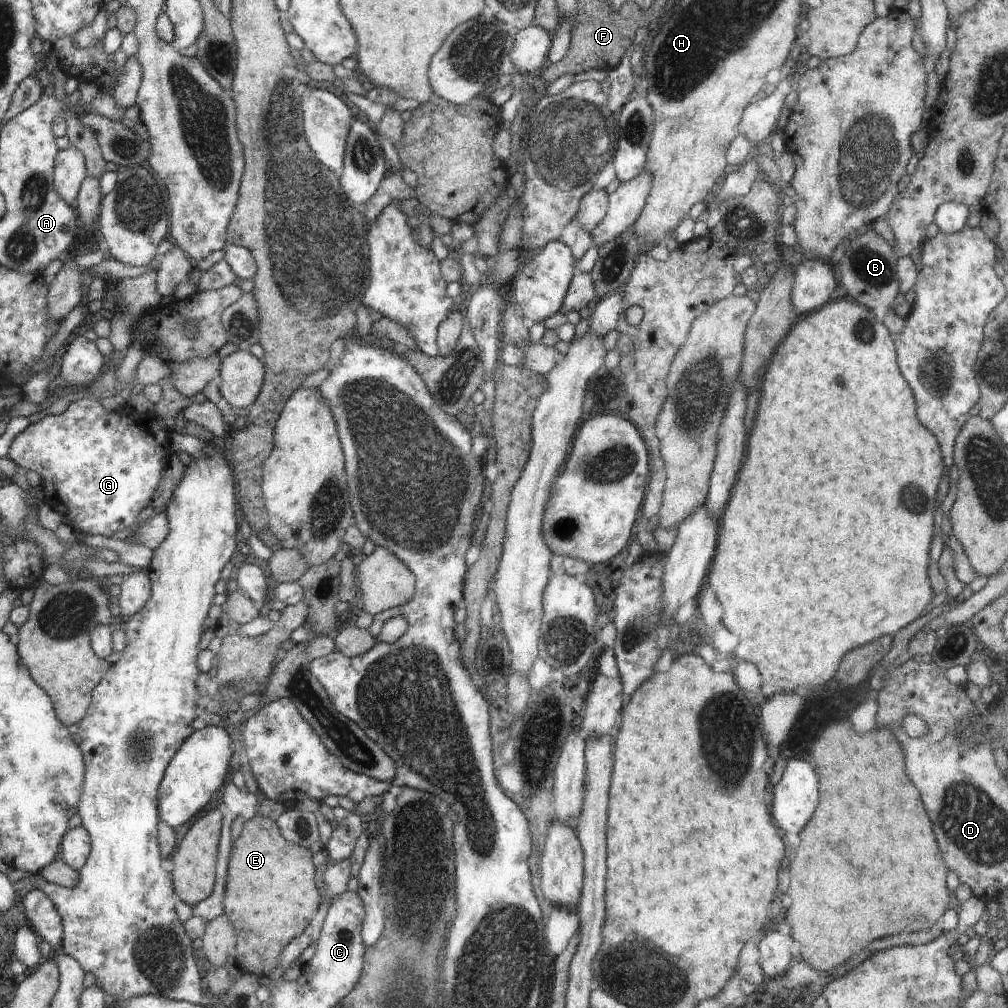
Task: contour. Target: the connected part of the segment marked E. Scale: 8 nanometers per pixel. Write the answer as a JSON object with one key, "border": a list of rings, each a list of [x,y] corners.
{"border":[[[258,814],[245,820],[241,835],[231,846],[223,910],[237,936],[234,958],[248,971],[259,971],[267,977],[281,964],[280,957],[285,946],[294,937],[307,932],[321,901],[320,890],[314,883],[318,869],[318,866],[312,863],[310,849],[288,842],[270,817]]]}

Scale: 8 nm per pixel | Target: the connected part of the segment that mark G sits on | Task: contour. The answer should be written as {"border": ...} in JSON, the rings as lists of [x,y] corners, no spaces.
{"border":[[[75,397],[68,409],[59,415],[46,415],[36,424],[18,433],[9,447],[8,458],[20,468],[41,474],[44,502],[61,512],[64,522],[76,533],[110,537],[114,532],[130,528],[138,514],[152,502],[168,451],[171,431],[156,416],[136,412],[125,405],[116,412],[106,412],[100,401],[92,397]]]}

